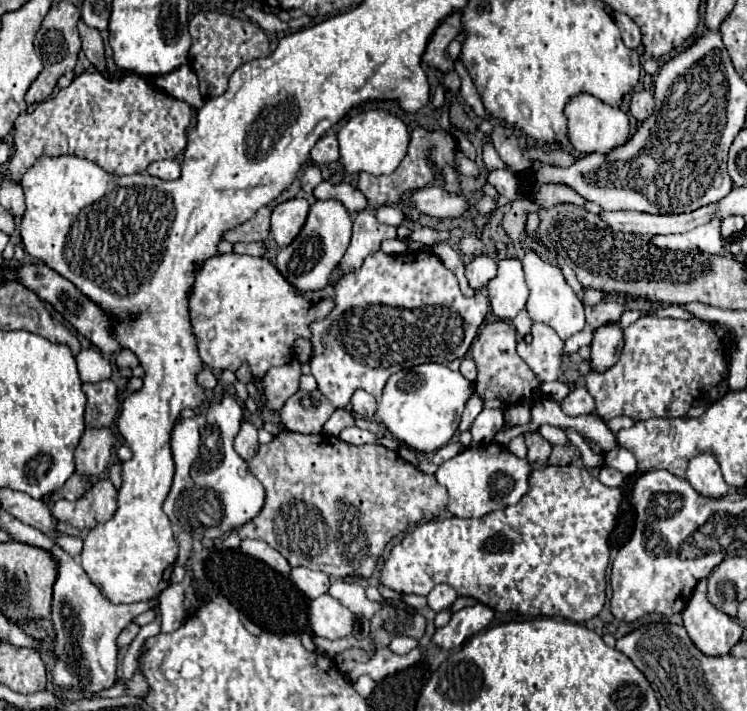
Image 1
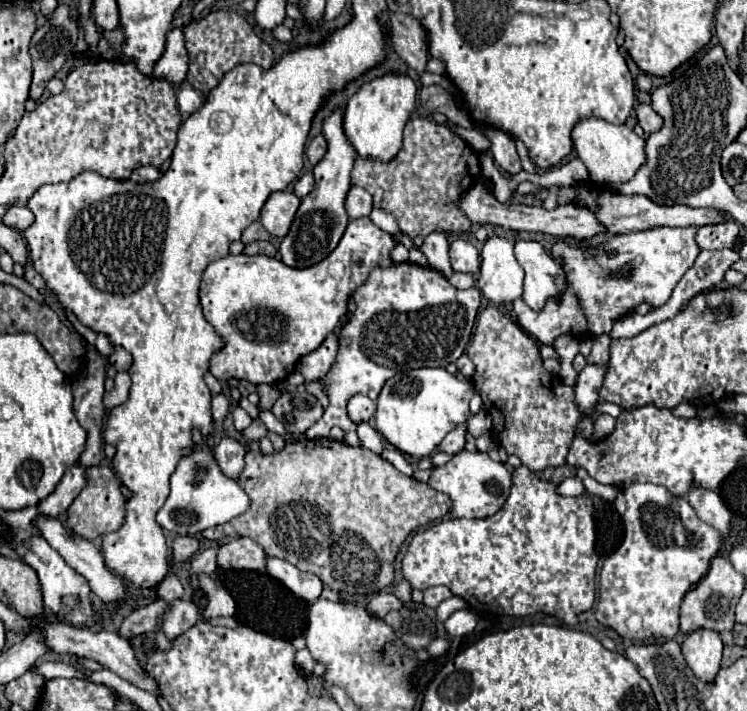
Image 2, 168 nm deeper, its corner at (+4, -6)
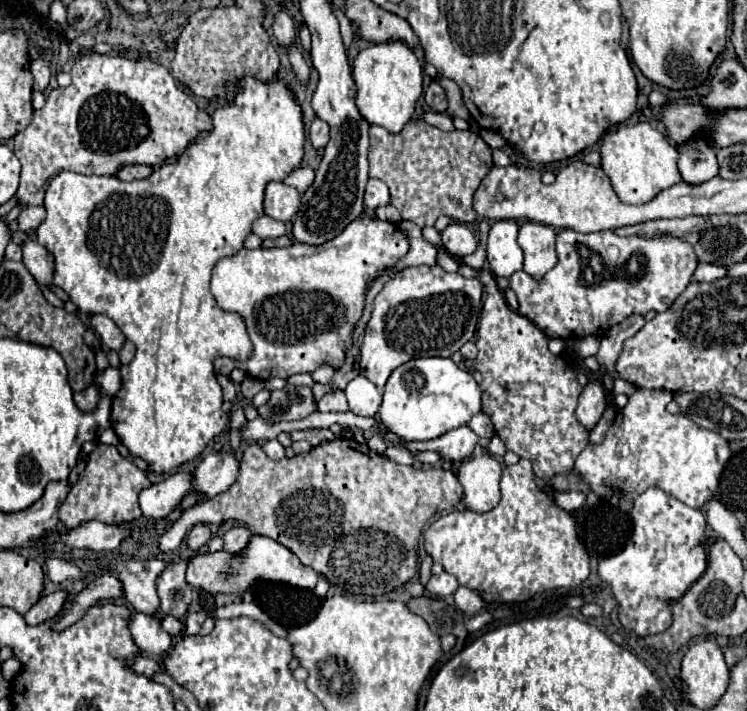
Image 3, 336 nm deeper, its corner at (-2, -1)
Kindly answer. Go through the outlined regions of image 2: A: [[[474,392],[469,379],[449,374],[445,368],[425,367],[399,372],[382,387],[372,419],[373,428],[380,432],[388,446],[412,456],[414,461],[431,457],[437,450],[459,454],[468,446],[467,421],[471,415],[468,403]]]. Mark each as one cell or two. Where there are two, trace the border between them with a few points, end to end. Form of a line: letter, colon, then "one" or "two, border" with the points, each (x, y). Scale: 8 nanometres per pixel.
A: two, border (466, 423), (463, 422), (457, 425), (437, 446), (438, 449)

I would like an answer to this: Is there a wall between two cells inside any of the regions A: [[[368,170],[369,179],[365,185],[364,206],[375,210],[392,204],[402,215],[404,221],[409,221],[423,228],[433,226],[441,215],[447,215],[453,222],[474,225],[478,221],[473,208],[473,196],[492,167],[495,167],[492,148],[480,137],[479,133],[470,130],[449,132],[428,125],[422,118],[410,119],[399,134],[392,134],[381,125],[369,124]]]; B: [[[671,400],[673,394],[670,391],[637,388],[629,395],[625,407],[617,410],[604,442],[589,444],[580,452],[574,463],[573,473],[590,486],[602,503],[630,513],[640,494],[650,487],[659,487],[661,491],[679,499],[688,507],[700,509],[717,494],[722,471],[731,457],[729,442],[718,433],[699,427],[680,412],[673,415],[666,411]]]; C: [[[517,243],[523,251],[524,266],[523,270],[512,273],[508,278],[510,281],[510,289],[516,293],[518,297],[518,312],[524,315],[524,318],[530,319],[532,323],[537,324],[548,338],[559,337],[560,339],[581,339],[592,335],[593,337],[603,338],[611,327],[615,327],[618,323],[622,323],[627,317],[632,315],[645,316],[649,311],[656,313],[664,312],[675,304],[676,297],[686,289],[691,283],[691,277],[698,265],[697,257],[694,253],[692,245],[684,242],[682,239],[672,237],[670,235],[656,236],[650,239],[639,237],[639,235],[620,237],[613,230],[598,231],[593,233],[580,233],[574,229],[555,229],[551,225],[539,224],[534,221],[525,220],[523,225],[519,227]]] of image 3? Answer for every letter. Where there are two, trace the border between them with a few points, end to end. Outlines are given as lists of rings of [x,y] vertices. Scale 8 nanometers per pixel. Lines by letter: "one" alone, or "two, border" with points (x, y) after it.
A: two, border (369, 178), (379, 178), (385, 184), (391, 202)
B: one
C: two, border (557, 231), (554, 242), (557, 261), (538, 279), (523, 270)

